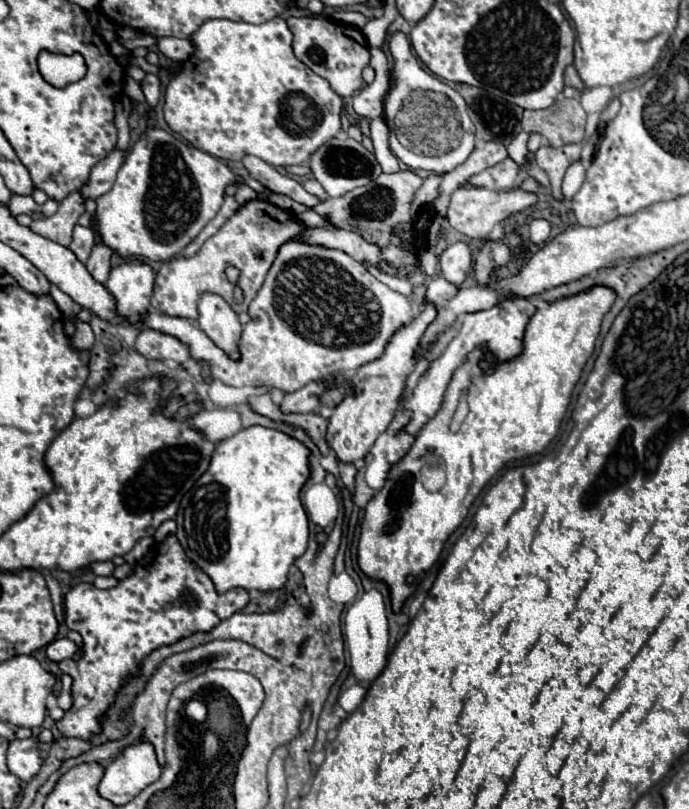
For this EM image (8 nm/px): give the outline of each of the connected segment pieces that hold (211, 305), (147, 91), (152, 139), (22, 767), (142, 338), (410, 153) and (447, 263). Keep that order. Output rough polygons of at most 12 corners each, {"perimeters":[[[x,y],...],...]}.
{"perimeters":[[[218,294],[198,300],[198,326],[238,358],[240,320]],[[146,74],[140,88],[148,106],[156,106],[160,98],[160,80]],[[158,128],[96,200],[102,242],[168,260],[226,186],[272,194]],[[32,738],[12,740],[8,768],[28,782],[40,770]],[[150,328],[138,332],[136,352],[152,360],[182,364],[180,340]],[[396,32],[384,100],[390,150],[452,172],[474,150],[464,98]],[[454,242],[440,254],[442,276],[456,286],[466,278],[472,254]]]}

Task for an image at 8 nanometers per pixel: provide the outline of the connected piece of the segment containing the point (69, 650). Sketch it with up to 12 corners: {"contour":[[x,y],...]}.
{"contour":[[56,638],[46,646],[52,662],[72,658],[76,644],[68,638]]}

